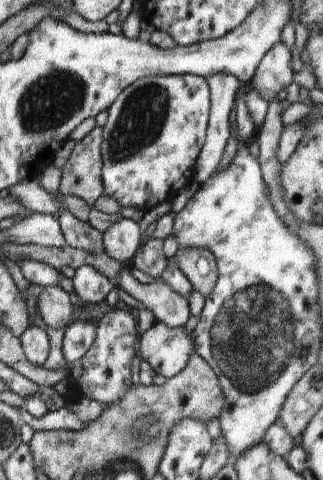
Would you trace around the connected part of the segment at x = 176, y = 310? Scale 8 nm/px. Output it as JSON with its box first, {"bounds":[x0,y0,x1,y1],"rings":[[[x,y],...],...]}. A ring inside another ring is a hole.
{"bounds":[116,267,191,328],"rings":[[[122,267],[116,279],[117,286],[152,311],[157,322],[170,328],[183,328],[191,317],[187,298],[173,291],[160,277],[149,284],[141,284],[127,267]]]}

